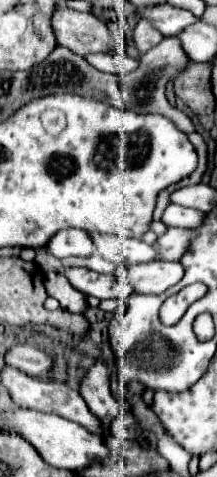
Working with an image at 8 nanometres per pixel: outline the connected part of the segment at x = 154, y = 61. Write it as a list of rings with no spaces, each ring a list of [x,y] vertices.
[[[165,37],[155,49],[149,49],[147,53],[143,53],[139,57],[139,67],[133,73],[129,73],[127,77],[121,77],[121,91],[123,91],[125,109],[127,111],[135,111],[135,113],[161,113],[161,115],[169,117],[183,133],[195,131],[191,119],[185,113],[181,113],[179,109],[171,107],[167,103],[167,99],[165,99],[165,83],[171,81],[173,77],[177,77],[177,73],[187,63],[189,63],[189,59],[183,53],[177,37]]]

